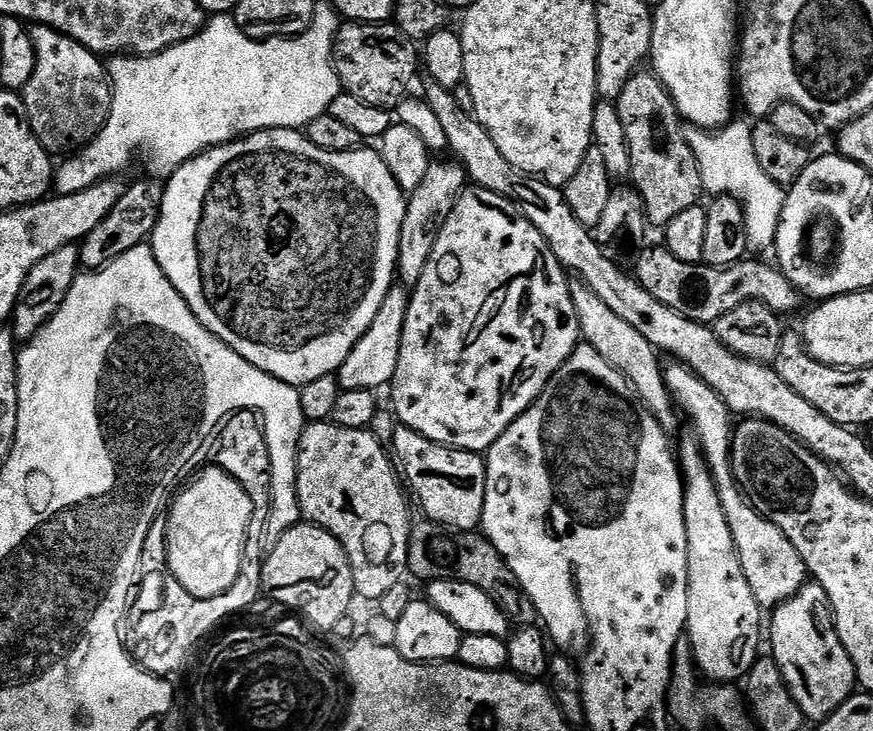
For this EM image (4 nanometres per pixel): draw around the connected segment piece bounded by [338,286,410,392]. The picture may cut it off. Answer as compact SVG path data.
M394 286L386 294L382 306L378 306L378 314L374 314L374 322L362 334L362 338L350 350L346 362L342 362L338 379L343 391L350 390L380 390L380 387L391 385L394 370L398 366L398 354L402 346L402 330L408 313L409 289L403 286Z

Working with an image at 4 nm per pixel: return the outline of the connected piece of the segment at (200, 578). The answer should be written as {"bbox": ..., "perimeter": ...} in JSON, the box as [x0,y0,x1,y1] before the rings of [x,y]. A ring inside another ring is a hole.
{"bbox":[164,466,255,599],"perimeter":[[[215,466],[201,471],[182,491],[171,503],[167,513],[168,524],[166,522],[164,526],[166,568],[196,598],[216,599],[218,595],[229,593],[243,574],[248,528],[255,501],[243,484]]]}

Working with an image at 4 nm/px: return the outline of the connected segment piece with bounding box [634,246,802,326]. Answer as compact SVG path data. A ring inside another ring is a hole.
M657 246L641 254L634 275L643 288L658 298L658 302L670 306L670 310L678 310L678 314L699 324L715 325L718 318L730 314L730 310L750 300L765 304L771 312L777 314L794 311L802 300L802 293L784 277L779 267L772 265L771 268L760 260L763 259L745 258L728 268L712 268L703 262L687 264L674 258L674 254L670 254L667 248Z

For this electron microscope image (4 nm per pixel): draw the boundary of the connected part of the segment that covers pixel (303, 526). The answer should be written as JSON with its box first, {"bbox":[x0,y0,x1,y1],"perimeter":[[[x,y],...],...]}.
{"bbox":[260,523,356,629],"perimeter":[[[299,523],[288,526],[279,542],[267,549],[260,587],[264,596],[277,600],[282,607],[301,612],[296,614],[313,629],[332,628],[347,614],[356,596],[350,558],[346,558],[346,550],[342,550],[334,534],[316,524]]]}

